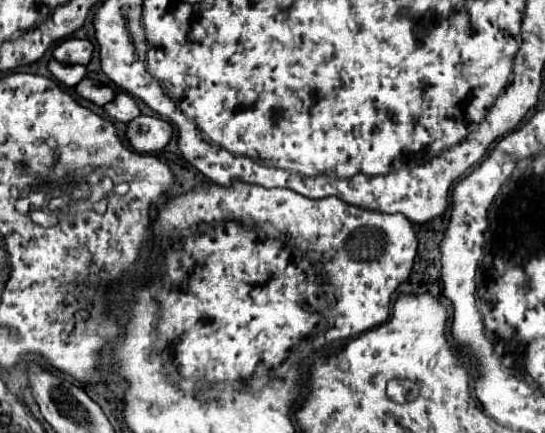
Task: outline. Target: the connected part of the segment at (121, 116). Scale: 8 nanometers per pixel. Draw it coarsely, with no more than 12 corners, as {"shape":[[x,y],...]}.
{"shape":[[119,92],[105,112],[119,122],[141,114],[135,98]]}

